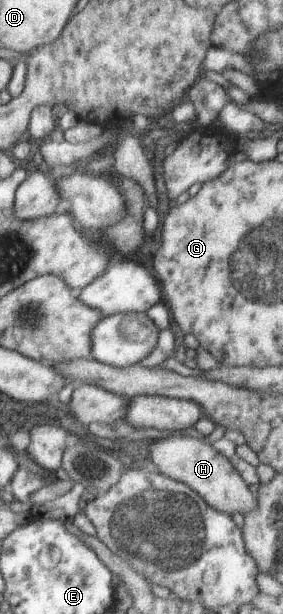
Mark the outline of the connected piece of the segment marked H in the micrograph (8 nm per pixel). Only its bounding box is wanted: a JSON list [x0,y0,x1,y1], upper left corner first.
[148,436,258,517]

